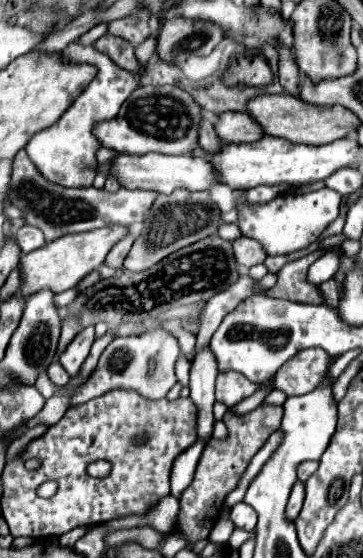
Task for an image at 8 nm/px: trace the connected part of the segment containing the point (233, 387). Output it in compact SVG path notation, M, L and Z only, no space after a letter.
M221 372L217 376L217 388L215 388L215 400L223 402L227 408L241 402L243 398L253 396L259 390L253 382L247 382L241 374L235 372Z

